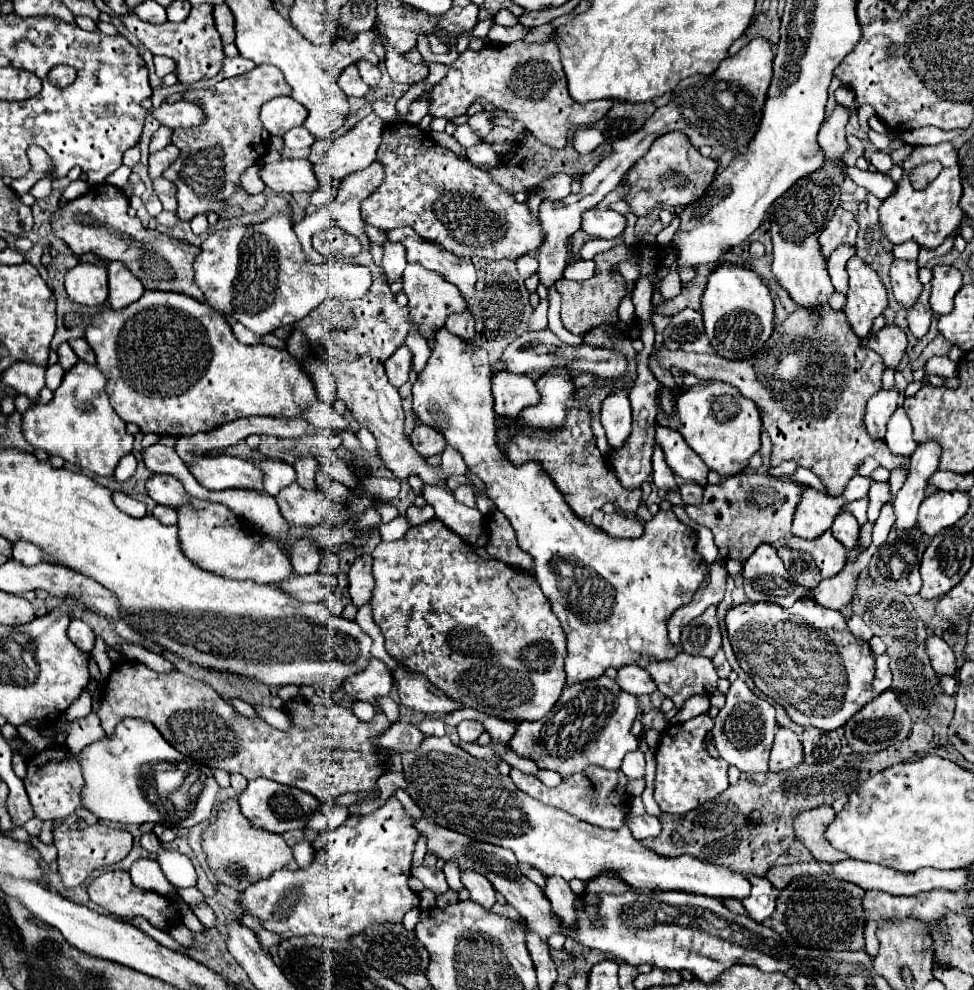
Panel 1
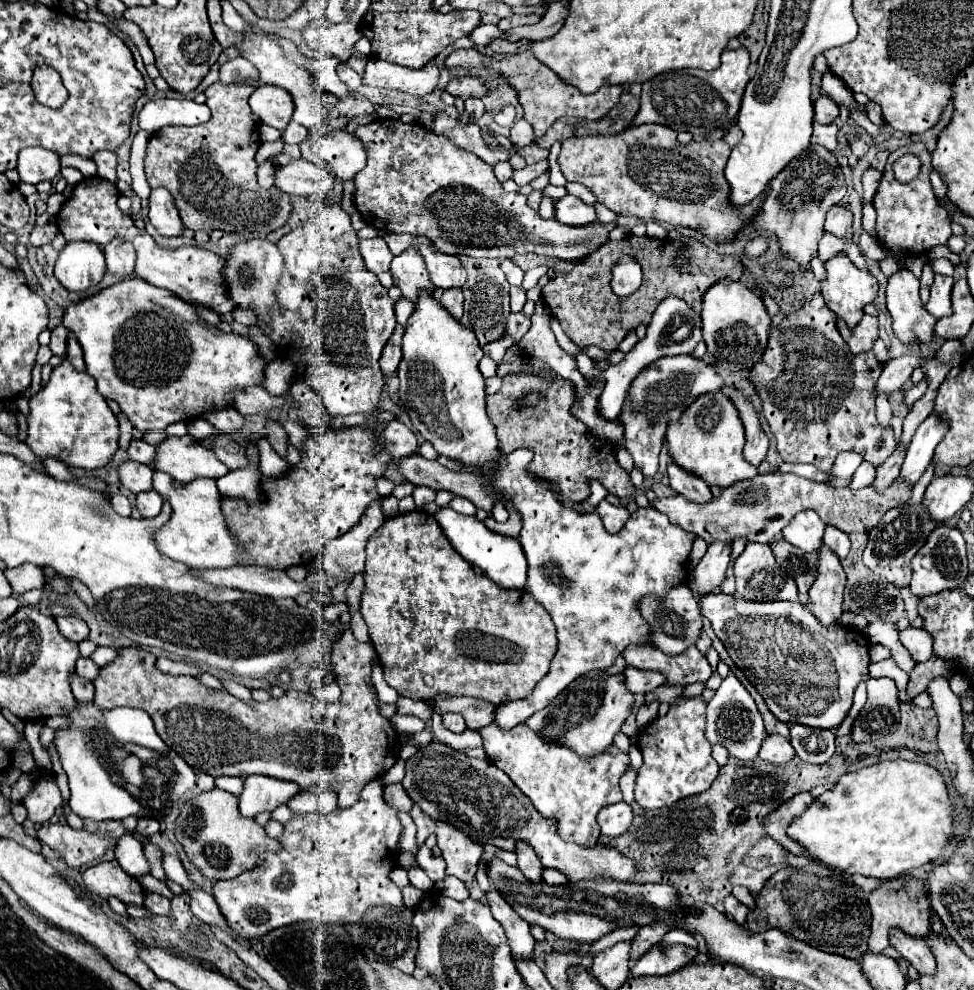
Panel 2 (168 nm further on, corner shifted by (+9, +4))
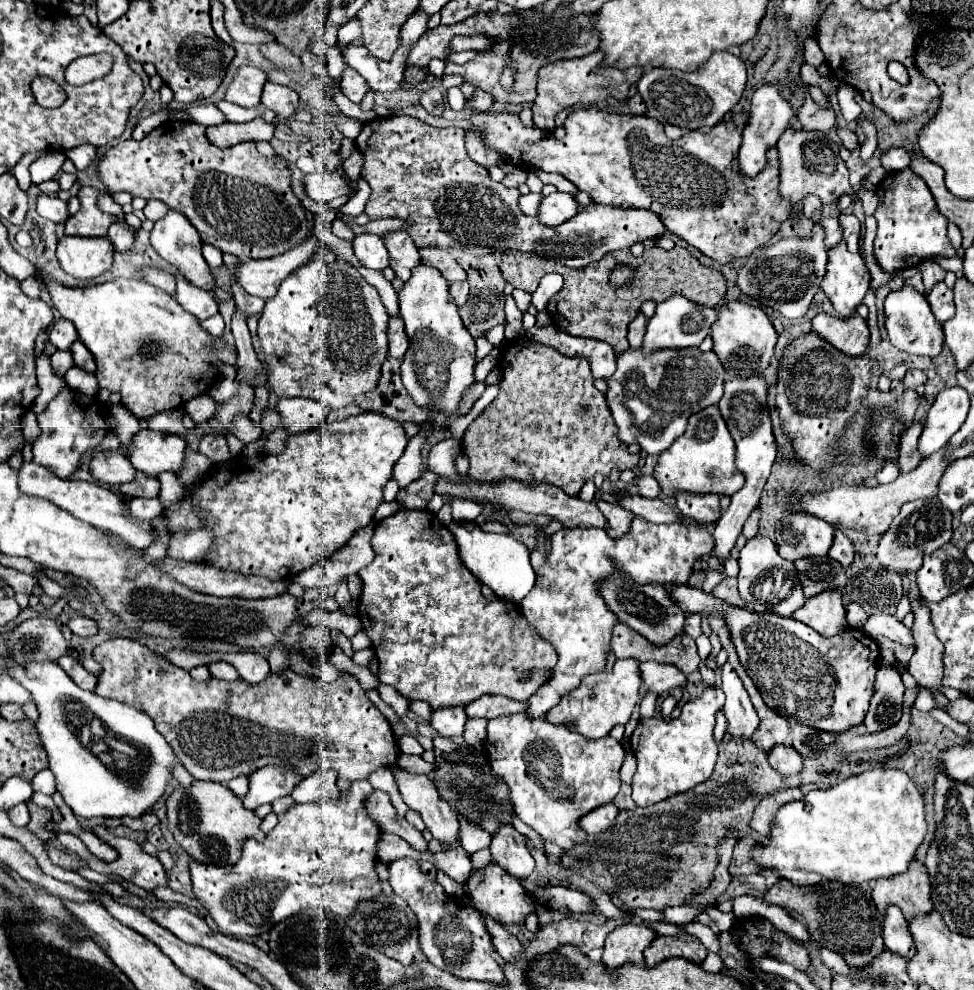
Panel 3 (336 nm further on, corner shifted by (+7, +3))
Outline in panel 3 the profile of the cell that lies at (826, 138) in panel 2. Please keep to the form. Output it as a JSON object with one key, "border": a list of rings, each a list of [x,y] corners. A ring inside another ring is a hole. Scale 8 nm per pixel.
{"border":[[[805,94],[801,110],[797,110],[797,120],[805,130],[827,132],[835,126],[835,112],[833,108],[819,108],[819,104],[815,104],[809,94]]]}

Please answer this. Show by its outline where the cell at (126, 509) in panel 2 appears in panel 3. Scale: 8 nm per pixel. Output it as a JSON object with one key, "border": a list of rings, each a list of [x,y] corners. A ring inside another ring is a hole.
{"border":[[[135,498],[129,504],[129,510],[131,510],[133,518],[139,518],[139,522],[151,522],[153,518],[163,513],[163,508],[158,498]]]}

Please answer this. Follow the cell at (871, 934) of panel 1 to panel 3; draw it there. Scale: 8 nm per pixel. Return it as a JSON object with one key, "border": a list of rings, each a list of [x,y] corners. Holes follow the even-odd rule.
{"border":[[[821,948],[821,960],[823,960],[823,964],[827,966],[827,968],[831,968],[833,972],[837,972],[837,974],[851,974],[851,968],[835,954],[835,952],[831,952],[831,950],[827,950],[827,948]]]}

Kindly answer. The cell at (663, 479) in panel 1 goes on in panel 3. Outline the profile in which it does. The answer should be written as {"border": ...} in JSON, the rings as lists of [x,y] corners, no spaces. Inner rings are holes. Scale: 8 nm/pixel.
{"border":[[[667,348],[667,352],[651,352],[651,356],[643,356],[643,350],[631,350],[615,354],[617,370],[613,376],[605,378],[607,382],[607,408],[615,418],[615,426],[619,428],[619,440],[625,444],[637,442],[641,450],[647,454],[665,452],[677,436],[685,432],[687,418],[711,404],[717,404],[723,396],[723,364],[715,356],[715,352],[701,352],[699,348]]]}

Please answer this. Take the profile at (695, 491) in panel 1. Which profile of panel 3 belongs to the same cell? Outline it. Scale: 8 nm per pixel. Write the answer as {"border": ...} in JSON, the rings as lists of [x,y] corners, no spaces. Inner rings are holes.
{"border":[[[639,476],[637,478],[637,492],[639,492],[639,496],[643,494],[645,498],[657,498],[661,488],[653,476]]]}

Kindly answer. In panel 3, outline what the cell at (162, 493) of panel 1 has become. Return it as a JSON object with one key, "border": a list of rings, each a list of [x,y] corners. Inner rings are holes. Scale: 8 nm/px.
{"border":[[[121,450],[95,452],[89,462],[89,472],[97,482],[105,484],[125,484],[135,476],[135,468]]]}

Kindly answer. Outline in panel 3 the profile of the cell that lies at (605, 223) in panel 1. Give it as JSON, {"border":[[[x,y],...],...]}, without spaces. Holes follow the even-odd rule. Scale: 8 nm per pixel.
{"border":[[[553,192],[549,196],[545,196],[539,204],[539,212],[537,218],[541,224],[547,226],[559,226],[565,220],[569,220],[571,216],[577,214],[579,204],[575,202],[575,198],[571,194],[565,192]]]}

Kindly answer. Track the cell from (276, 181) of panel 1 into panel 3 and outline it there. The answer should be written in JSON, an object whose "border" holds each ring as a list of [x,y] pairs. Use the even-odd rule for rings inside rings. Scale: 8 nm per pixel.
{"border":[[[325,168],[305,176],[305,190],[315,202],[329,202],[333,198],[353,194],[353,188],[339,172],[329,172]]]}

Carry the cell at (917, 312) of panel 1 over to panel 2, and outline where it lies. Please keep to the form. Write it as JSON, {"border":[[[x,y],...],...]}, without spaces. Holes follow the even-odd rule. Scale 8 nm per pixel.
{"border":[[[925,265],[923,269],[923,275],[921,275],[921,303],[925,305],[927,299],[929,299],[929,287],[933,283],[933,271],[929,265]]]}

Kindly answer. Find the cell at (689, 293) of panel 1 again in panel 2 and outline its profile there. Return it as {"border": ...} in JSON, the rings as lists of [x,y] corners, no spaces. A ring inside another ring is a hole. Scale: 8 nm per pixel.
{"border":[[[631,235],[621,241],[605,243],[605,247],[599,248],[589,259],[585,259],[581,263],[565,263],[559,259],[549,259],[549,257],[541,257],[541,255],[533,255],[533,253],[515,255],[513,261],[523,271],[527,267],[537,267],[537,265],[553,267],[555,277],[543,287],[543,293],[541,293],[551,315],[555,319],[559,319],[563,331],[579,349],[597,345],[601,349],[611,351],[611,349],[617,349],[619,343],[625,339],[625,335],[629,331],[633,331],[637,325],[641,325],[641,323],[647,325],[653,311],[665,297],[669,297],[669,295],[679,297],[695,313],[699,313],[701,311],[701,295],[705,293],[705,289],[709,285],[713,285],[725,277],[731,277],[735,281],[741,279],[743,265],[739,261],[739,257],[721,255],[695,239],[689,239],[689,247],[685,247],[691,255],[691,263],[687,263],[683,267],[675,267],[671,261],[679,253],[681,247],[685,247],[683,241],[673,243],[669,239],[659,241],[659,239],[651,239],[651,237]],[[625,255],[635,257],[635,261],[639,261],[639,265],[643,269],[643,285],[633,295],[619,297],[611,289],[611,277],[613,277],[611,269]],[[599,281],[601,281],[601,285],[599,285]]]}

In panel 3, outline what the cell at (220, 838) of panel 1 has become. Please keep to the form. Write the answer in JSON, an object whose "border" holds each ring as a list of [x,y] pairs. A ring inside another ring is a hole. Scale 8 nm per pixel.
{"border":[[[193,780],[187,788],[177,786],[167,796],[167,820],[175,842],[181,844],[187,854],[203,864],[213,866],[235,864],[241,856],[241,844],[247,838],[265,838],[259,828],[261,818],[257,818],[253,810],[245,810],[241,798],[237,798],[227,786],[219,782]]]}

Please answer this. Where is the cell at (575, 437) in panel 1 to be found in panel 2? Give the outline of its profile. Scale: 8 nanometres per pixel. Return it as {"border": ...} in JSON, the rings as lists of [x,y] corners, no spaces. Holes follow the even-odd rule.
{"border":[[[531,359],[531,365],[533,365],[533,375],[527,375],[527,373],[519,373],[519,375],[507,375],[503,377],[503,387],[495,393],[495,395],[487,395],[487,413],[489,413],[489,419],[491,423],[497,427],[497,437],[499,437],[499,449],[503,453],[511,453],[515,451],[517,447],[527,447],[535,453],[531,465],[529,465],[529,471],[537,477],[541,477],[543,481],[547,483],[553,483],[553,487],[557,489],[557,495],[563,503],[583,503],[585,499],[589,499],[591,491],[589,491],[589,481],[591,479],[597,479],[609,493],[617,495],[617,497],[635,497],[637,495],[637,489],[635,485],[631,483],[631,477],[629,473],[617,463],[615,459],[615,447],[609,443],[609,441],[601,441],[597,437],[593,437],[589,433],[589,429],[577,421],[573,415],[571,415],[571,405],[575,403],[575,387],[573,383],[557,377],[557,381],[549,383],[545,379],[541,379],[537,375],[537,371],[545,369],[549,371],[549,367],[545,367],[541,361],[537,359]],[[527,391],[543,391],[545,397],[533,405],[531,409],[511,409],[513,407],[513,399],[521,397],[523,393]]]}

